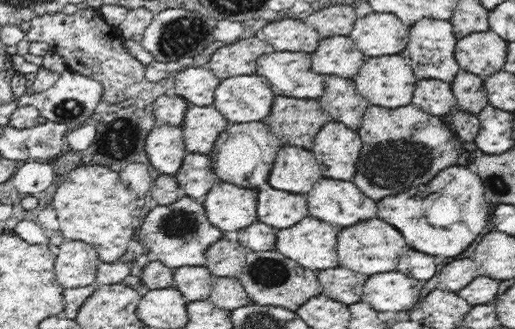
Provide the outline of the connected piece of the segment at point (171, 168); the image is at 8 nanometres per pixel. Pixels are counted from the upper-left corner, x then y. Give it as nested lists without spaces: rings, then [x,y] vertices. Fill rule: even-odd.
[[[155,126],[147,134],[146,155],[161,174],[176,176],[186,154],[181,126]]]

